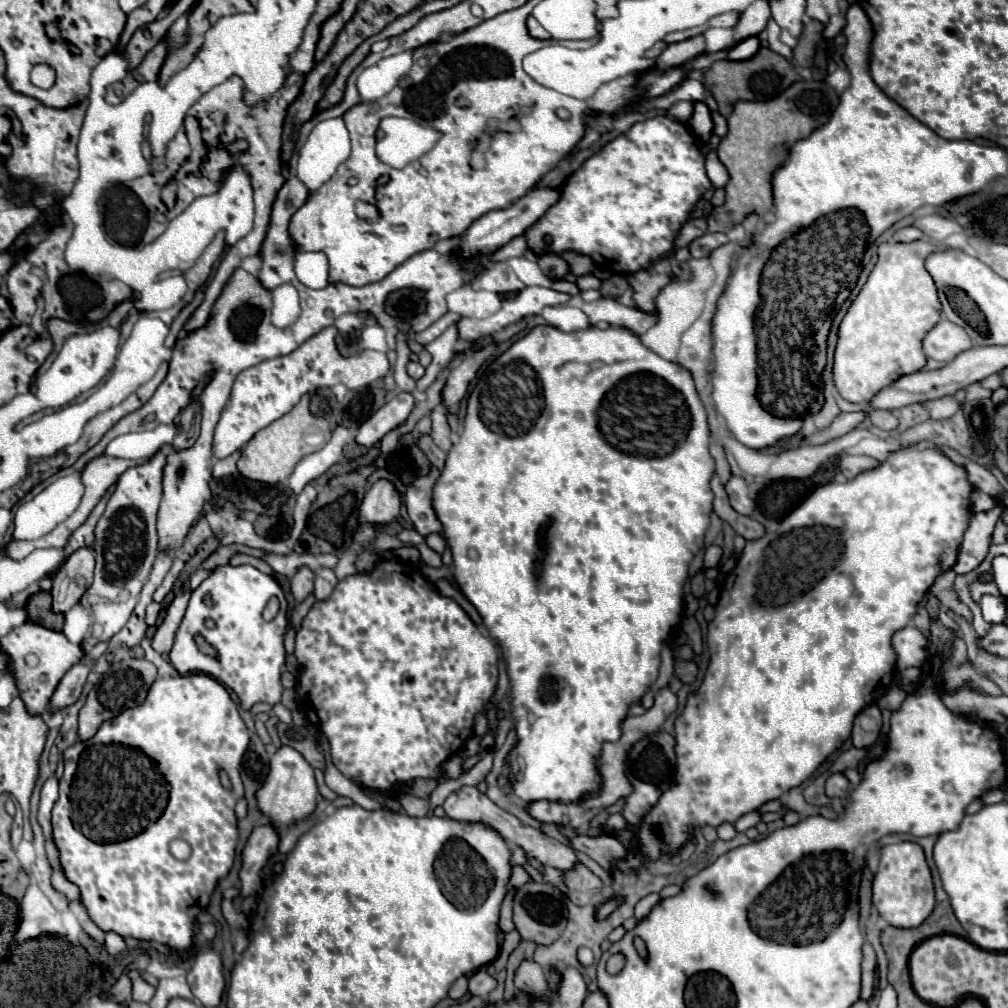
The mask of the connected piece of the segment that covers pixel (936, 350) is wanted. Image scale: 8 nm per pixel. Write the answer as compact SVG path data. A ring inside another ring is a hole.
M940 320L924 338L926 356L940 362L950 362L970 348L972 340L968 340L966 330L948 320Z

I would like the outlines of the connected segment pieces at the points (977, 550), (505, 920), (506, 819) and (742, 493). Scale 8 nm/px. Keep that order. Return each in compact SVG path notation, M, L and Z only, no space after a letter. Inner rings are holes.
M996 500L996 506L992 510L970 516L968 528L964 532L964 540L962 540L960 550L958 550L958 560L954 564L956 574L970 572L984 560L984 556L988 552L994 524L1004 510L1006 510L1006 506L1002 506L1002 502Z
M506 898L502 902L502 906L500 906L500 922L498 922L498 926L500 926L502 932L514 930L514 924L512 924L512 902L510 902L510 898Z
M464 786L464 788L456 790L456 792L452 792L452 794L446 798L446 802L444 802L444 810L446 810L446 814L448 814L450 818L454 818L454 820L458 820L458 822L476 822L476 824L484 824L484 826L492 828L492 830L498 832L506 842L512 842L512 844L520 846L520 848L526 852L526 856L534 858L534 860L540 862L542 866L552 866L552 868L558 868L558 870L568 870L568 868L572 868L574 862L578 860L576 854L574 854L574 850L572 850L570 846L560 844L558 840L554 840L554 838L542 834L540 830L536 830L536 828L532 828L532 826L522 824L516 816L504 812L504 810L498 808L494 802L490 802L490 798L488 798L486 794L480 794L478 788L474 788L474 786Z
M732 476L726 484L726 492L730 498L730 506L738 512L738 514L752 514L754 510L754 502L748 496L748 486L740 476Z

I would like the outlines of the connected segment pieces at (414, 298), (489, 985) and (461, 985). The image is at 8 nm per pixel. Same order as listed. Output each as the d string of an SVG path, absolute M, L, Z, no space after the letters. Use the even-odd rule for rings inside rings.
M418 288L396 290L388 296L384 310L386 310L386 314L394 316L396 320L408 322L408 320L412 320L414 316L418 316L426 310L424 290L418 290Z
M478 970L472 978L472 986L470 986L470 992L476 994L476 996L488 996L492 990L496 988L496 980L492 980L492 976L488 976L484 970ZM482 976L482 978L478 978Z
M460 976L454 984L452 984L452 988L450 988L450 998L462 998L464 994L466 994L466 990L468 990L468 978L466 976Z

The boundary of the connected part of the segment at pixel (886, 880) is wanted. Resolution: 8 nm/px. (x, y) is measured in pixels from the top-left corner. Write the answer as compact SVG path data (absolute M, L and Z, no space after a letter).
M898 842L884 846L880 852L878 874L872 884L872 904L878 908L880 916L898 928L920 926L934 910L934 884L932 872L928 868L924 850L916 842Z

